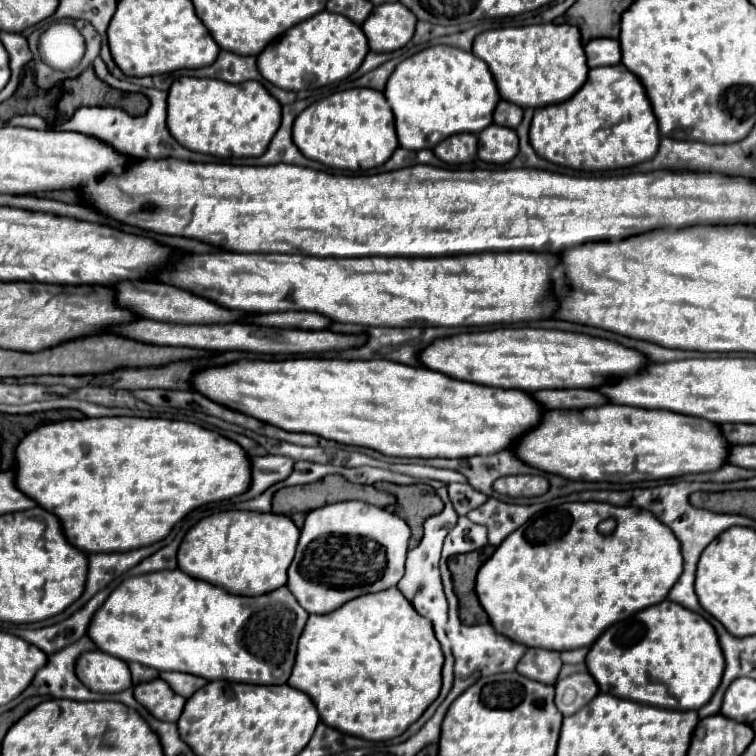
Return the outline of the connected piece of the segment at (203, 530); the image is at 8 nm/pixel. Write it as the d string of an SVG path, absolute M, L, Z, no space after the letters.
M248 511L214 513L198 521L182 539L178 549L178 569L234 595L264 595L286 585L286 573L294 559L298 537L298 527L286 515Z

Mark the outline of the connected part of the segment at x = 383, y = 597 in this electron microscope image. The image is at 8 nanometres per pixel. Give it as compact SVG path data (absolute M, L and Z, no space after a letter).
M390 587L386 591L378 591L378 593L372 593L372 595L362 595L360 599L352 599L346 605L342 605L340 609L336 609L336 611L332 611L328 615L310 615L310 619L308 619L308 623L304 627L302 639L298 641L296 665L294 665L292 677L288 679L288 685L294 687L294 689L304 691L306 695L310 695L310 699L318 707L320 719L326 725L330 725L330 727L334 727L334 729L338 729L338 731L342 731L346 735L354 735L354 737L360 737L360 739L366 739L366 741L388 741L388 739L394 739L394 737L402 735L430 707L430 703L440 695L440 687L442 687L440 671L442 671L442 665L444 665L444 655L442 655L440 643L434 637L432 623L428 619L424 619L422 615L418 615L414 611L414 607L406 601L406 597L396 587Z

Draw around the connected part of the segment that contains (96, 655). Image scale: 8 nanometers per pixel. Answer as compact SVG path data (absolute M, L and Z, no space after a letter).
M104 651L82 653L76 661L76 675L90 691L96 693L118 693L132 687L128 665Z

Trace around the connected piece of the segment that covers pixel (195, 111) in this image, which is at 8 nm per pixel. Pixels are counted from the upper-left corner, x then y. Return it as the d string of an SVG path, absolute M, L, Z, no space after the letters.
M180 77L172 83L168 91L168 129L174 139L186 149L216 155L216 157L260 157L264 155L270 139L280 127L280 103L266 91L258 81L246 83L222 83L220 79L198 79L198 77Z

